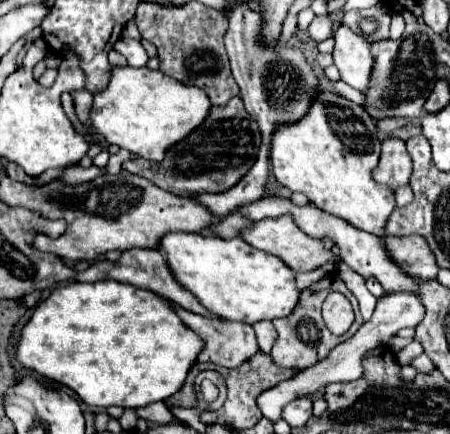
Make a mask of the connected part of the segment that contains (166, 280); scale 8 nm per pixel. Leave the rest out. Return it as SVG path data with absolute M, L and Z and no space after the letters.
M130 249L130 251L124 251L122 257L112 263L112 261L96 261L94 265L90 265L90 269L86 269L84 273L76 273L78 281L104 281L104 279L114 279L114 281L120 281L120 283L130 283L130 285L136 285L136 287L142 287L142 289L150 289L162 297L168 297L172 299L174 303L178 303L180 307L192 311L192 313L202 313L202 315L210 315L198 301L192 293L188 293L186 289L182 289L178 283L174 283L174 277L170 275L168 267L166 267L166 261L162 257L162 251L158 249Z

